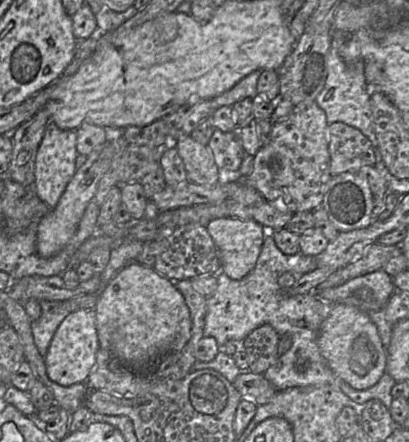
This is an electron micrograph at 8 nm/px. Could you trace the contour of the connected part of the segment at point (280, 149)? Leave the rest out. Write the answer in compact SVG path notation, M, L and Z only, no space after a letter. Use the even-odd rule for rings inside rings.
M315 100L294 106L288 116L273 122L270 140L253 156L253 169L243 184L256 189L282 212L313 212L321 207L332 178L328 125L326 113Z

